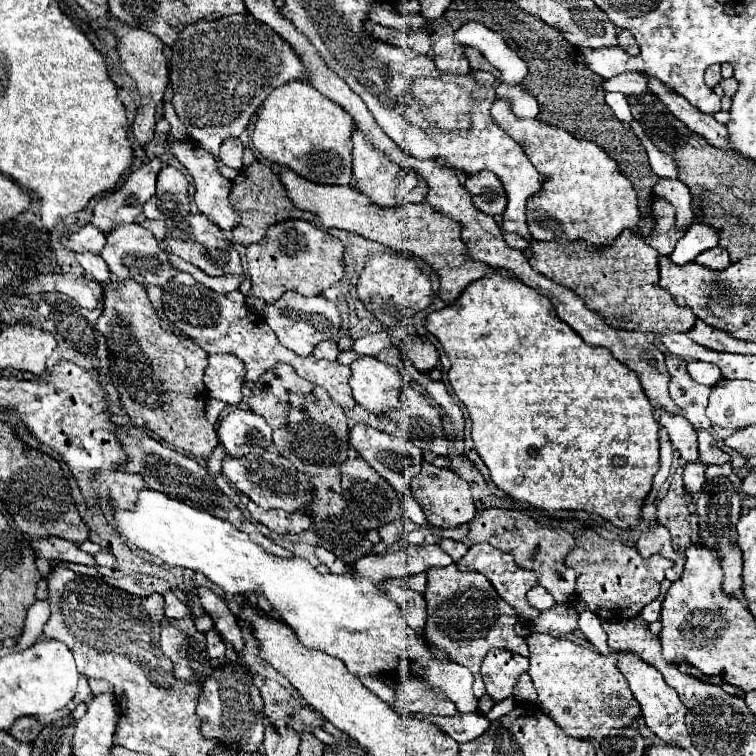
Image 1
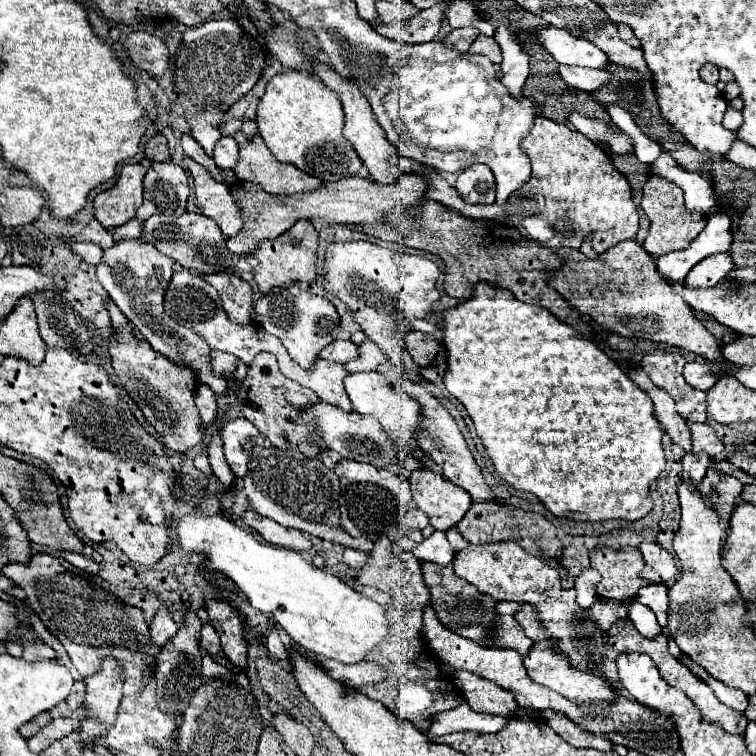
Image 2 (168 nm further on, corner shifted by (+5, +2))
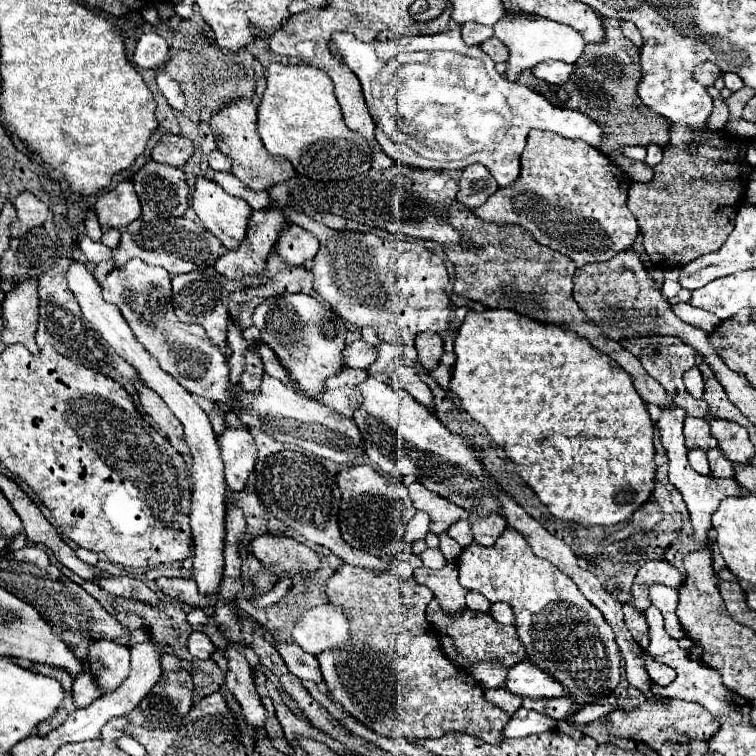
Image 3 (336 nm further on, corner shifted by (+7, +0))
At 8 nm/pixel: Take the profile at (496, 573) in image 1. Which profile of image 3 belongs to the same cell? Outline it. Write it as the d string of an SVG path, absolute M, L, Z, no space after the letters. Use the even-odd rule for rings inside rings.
M507 527L493 547L481 547L477 543L467 545L459 557L459 581L465 589L483 593L491 603L503 601L513 607L517 635L527 651L527 659L541 671L549 673L555 681L559 681L567 691L567 697L579 705L605 703L613 689L619 685L621 651L615 643L613 629L601 617L601 611L589 603L589 599L565 573L531 551L529 543L517 529Z

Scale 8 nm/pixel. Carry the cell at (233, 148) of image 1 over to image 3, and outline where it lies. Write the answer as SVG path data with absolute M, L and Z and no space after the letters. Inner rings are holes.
M215 149L209 153L209 167L213 171L231 171L231 159L223 155L219 149Z

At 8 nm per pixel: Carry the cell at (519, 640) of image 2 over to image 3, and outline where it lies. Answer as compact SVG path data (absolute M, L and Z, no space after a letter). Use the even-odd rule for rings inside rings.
M431 599L431 603L427 605L427 621L439 631L445 633L453 639L453 645L457 649L457 653L461 657L465 657L467 661L501 661L501 665L505 667L513 667L515 663L519 663L525 657L525 649L521 649L521 643L517 641L517 629L513 629L513 625L501 625L497 621L493 621L493 617L489 617L489 613L481 613L481 611L471 611L471 609L463 609L457 615L447 615L437 599Z

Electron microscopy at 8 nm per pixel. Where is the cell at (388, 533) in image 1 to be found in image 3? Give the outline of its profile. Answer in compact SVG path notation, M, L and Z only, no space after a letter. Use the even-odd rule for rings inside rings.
M403 553L399 557L393 557L391 563L389 563L389 569L385 573L369 573L369 569L361 569L361 567L349 567L347 563L341 563L339 569L335 571L335 575L327 581L327 599L329 603L333 603L337 609L341 609L347 619L349 619L349 641L345 643L343 649L325 649L323 653L317 655L317 661L319 661L319 667L321 667L321 673L323 673L323 679L327 683L327 689L329 689L329 695L335 703L339 703L347 713L351 713L357 721L361 721L365 727L369 727L371 731L379 733L379 735L391 735L391 729L399 729L405 737L411 737L411 739L435 739L435 737L443 737L445 733L449 731L461 731L461 733L467 733L467 735L473 735L473 737L479 737L483 741L489 741L491 745L497 745L501 739L503 739L503 727L507 725L509 721L509 713L501 711L499 707L495 707L493 703L489 703L485 699L485 689L483 685L477 685L477 681L463 669L459 667L457 663L453 663L451 659L445 657L443 649L441 649L441 639L439 639L439 633L429 625L429 621L425 619L425 607L429 605L429 601L433 599L433 593L419 585L415 579L413 579L413 569L419 565L417 557L413 557L413 553L409 553L409 557L403 557Z

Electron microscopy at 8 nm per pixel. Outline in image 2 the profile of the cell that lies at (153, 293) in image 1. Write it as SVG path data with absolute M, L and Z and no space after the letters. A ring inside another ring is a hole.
M211 351L211 369L217 377L229 379L235 373L237 365L239 365L239 359L235 355L221 353L221 351Z

